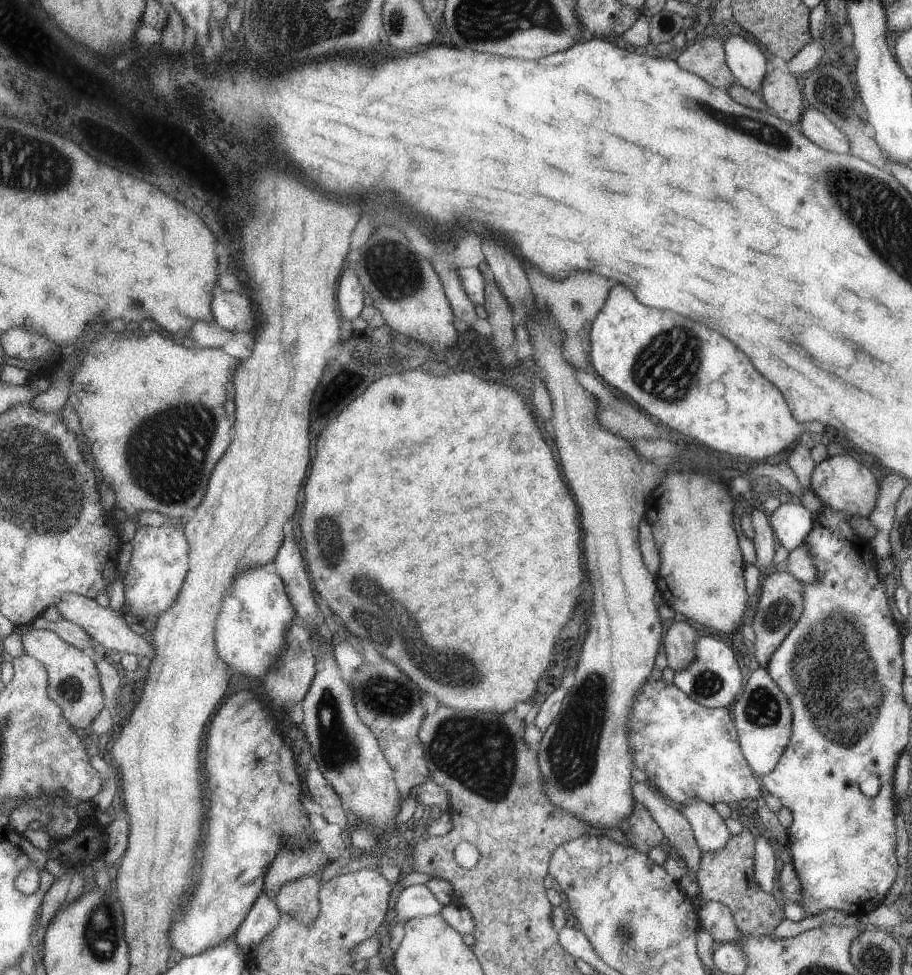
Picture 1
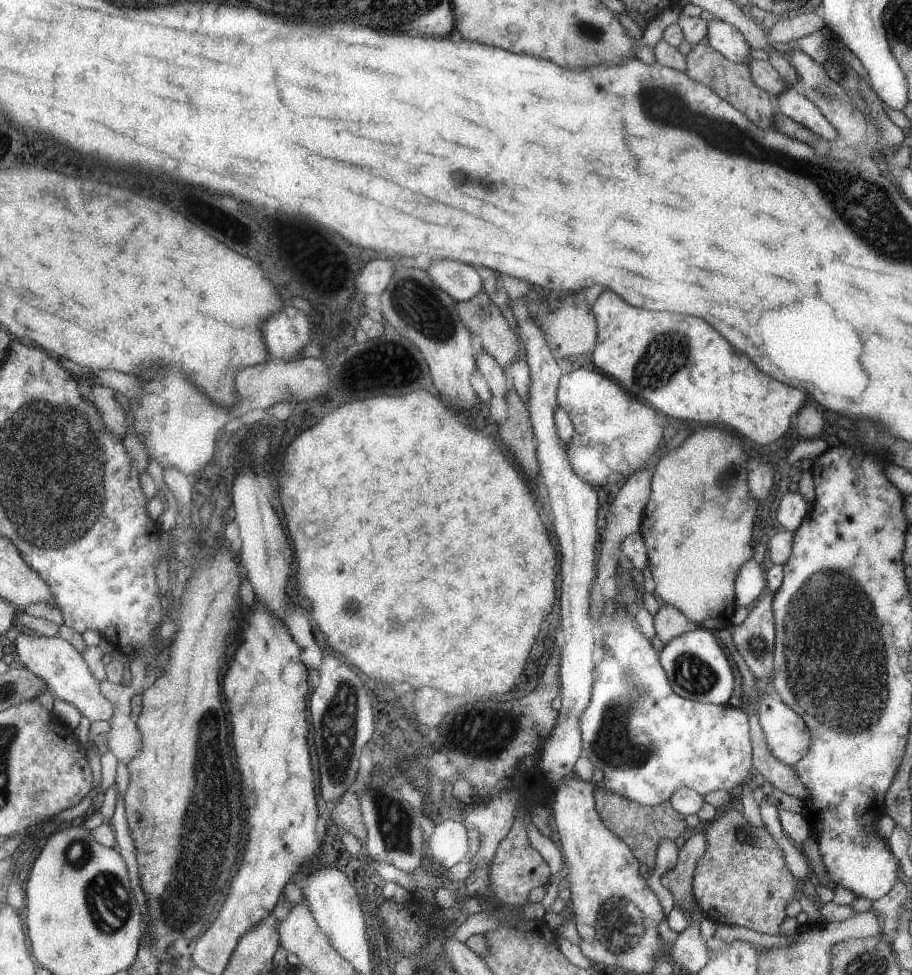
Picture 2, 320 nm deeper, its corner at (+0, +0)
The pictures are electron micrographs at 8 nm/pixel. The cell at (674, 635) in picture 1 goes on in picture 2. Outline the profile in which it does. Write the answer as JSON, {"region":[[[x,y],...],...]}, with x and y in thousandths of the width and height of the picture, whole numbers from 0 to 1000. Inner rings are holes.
{"region":[[[726,619],[717,628],[717,650],[728,662],[731,657],[750,648],[766,644],[759,636],[738,621]]]}

